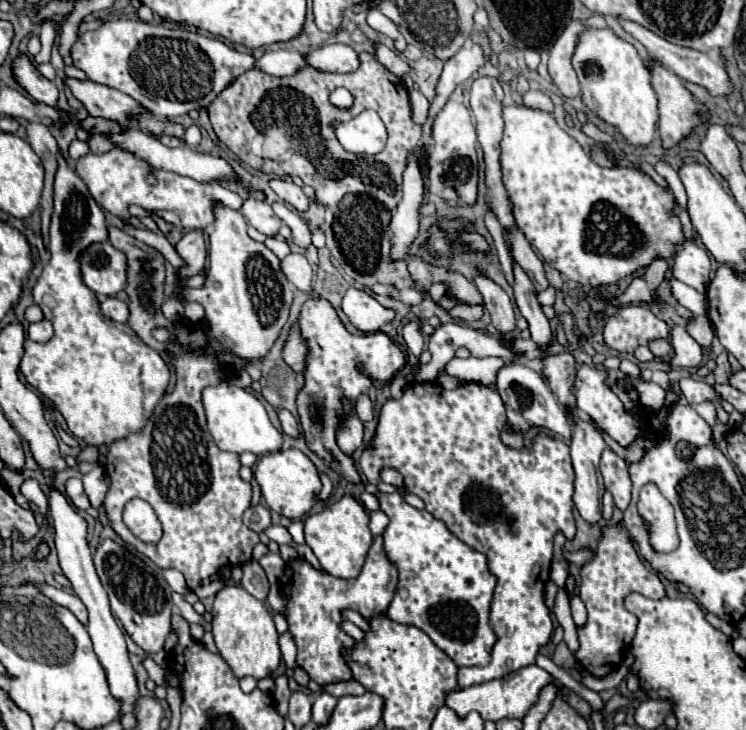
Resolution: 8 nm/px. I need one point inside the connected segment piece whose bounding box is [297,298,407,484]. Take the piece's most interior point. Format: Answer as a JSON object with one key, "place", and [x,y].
{"place":[339,367]}

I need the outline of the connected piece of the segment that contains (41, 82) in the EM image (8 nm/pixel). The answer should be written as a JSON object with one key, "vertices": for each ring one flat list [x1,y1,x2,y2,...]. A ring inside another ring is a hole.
{"vertices":[[19,54,13,64,13,76,15,80,29,92,29,96,37,102,43,102,43,104,49,104,49,106,55,106,57,104,57,86,47,80,45,76,39,74,39,70,33,66,33,62,25,56,25,54]]}

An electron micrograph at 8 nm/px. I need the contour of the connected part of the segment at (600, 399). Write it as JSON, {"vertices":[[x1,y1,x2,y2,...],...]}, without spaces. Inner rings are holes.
{"vertices":[[579,366,577,370,577,408,587,414,599,428,603,428,615,442,619,442,623,448,627,448,637,436,639,436,639,424,637,420,623,410,623,404,619,398,609,390,607,386,607,374,595,366]]}

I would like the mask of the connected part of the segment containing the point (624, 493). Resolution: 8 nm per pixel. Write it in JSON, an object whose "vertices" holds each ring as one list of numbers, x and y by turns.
{"vertices":[[605,448,599,468,601,468,603,480,605,480,605,488,613,494,615,504,621,510,625,510,631,500,631,480,629,480,625,460,619,458,611,448]]}

